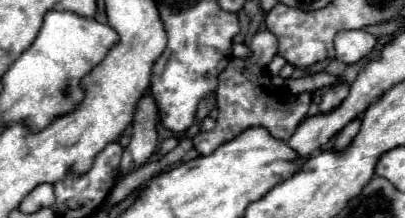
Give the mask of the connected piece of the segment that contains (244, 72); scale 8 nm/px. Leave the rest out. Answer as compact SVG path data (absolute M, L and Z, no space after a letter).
M261 30L253 36L249 48L253 50L253 56L247 60L233 58L229 66L219 76L217 86L217 126L211 132L199 132L193 138L193 144L199 154L211 154L217 146L221 146L227 140L233 140L239 132L251 128L251 126L263 126L267 128L275 138L289 140L295 128L301 124L301 120L307 116L311 94L291 94L287 88L275 88L271 86L267 64L277 54L277 38L269 30Z

